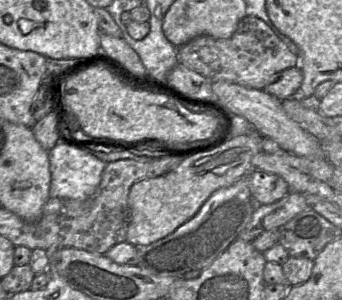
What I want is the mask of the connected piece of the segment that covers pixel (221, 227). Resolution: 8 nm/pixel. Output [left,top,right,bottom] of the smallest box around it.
[135,173,258,278]

